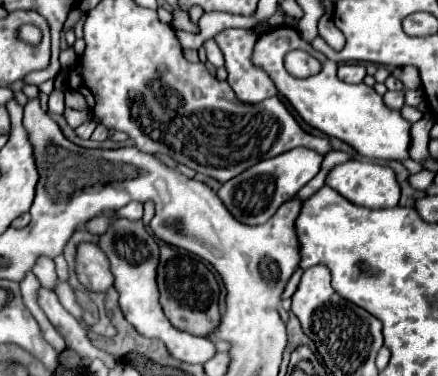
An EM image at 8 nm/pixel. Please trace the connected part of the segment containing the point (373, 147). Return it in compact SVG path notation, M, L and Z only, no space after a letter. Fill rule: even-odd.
M282 25L282 27L274 27L268 33L264 33L256 41L254 61L264 71L270 71L270 77L274 79L280 95L284 95L292 103L292 107L300 113L300 117L314 129L348 143L362 157L368 157L368 159L384 159L384 161L410 159L410 155L408 155L410 143L412 143L410 121L406 121L400 115L400 111L386 107L384 99L374 91L374 87L366 85L366 83L350 85L350 83L340 81L336 75L338 63L332 59L326 59L322 53L318 53L310 43L306 43L298 35L298 31L294 27ZM296 49L302 49L302 51L310 53L312 57L316 57L322 63L322 71L312 77L306 77L306 79L292 77L284 67L284 57L286 57L286 53L296 51Z

